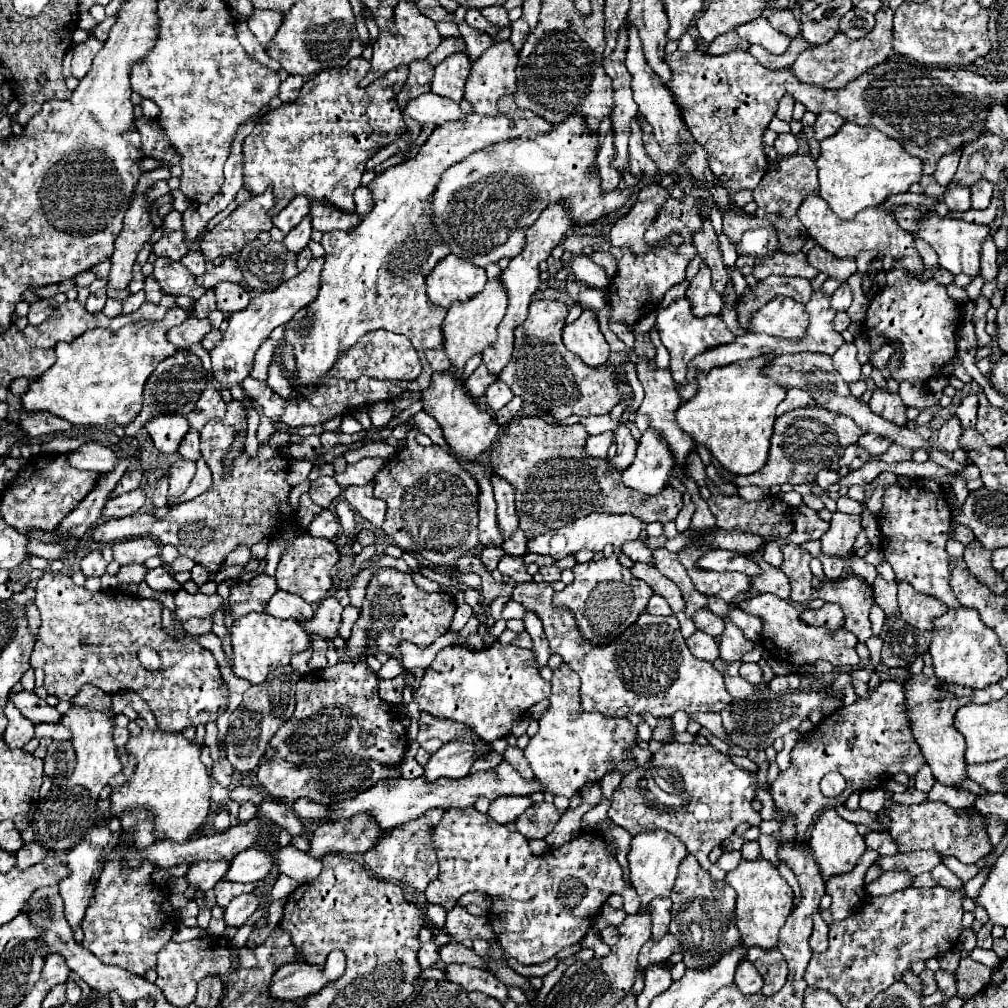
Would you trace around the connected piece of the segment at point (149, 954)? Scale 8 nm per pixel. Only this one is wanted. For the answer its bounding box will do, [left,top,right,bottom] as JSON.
[82,851,180,975]

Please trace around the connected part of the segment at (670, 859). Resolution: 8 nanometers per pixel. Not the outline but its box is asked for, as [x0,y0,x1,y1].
[628,829,688,909]

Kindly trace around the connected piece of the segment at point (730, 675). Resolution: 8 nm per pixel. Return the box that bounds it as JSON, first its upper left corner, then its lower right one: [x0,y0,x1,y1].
[712,659,756,699]

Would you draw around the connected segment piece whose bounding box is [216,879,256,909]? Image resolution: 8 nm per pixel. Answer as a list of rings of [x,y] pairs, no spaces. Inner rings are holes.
[[[222,879],[222,881],[216,885],[218,905],[220,905],[222,909],[226,909],[226,907],[228,907],[228,903],[230,903],[234,897],[238,897],[238,895],[242,895],[242,893],[252,893],[252,891],[254,891],[254,887],[256,887],[254,883],[244,885],[244,883],[232,883],[232,881]]]

